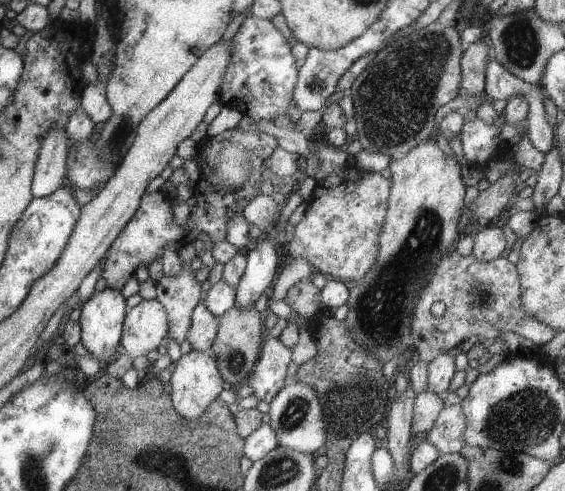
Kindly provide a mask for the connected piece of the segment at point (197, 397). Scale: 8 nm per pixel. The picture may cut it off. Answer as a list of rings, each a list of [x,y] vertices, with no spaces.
[[[191,350],[186,355],[181,355],[180,359],[174,363],[173,369],[169,381],[172,392],[167,399],[178,415],[186,420],[200,416],[225,388],[216,361],[213,357],[208,357],[204,351]]]

